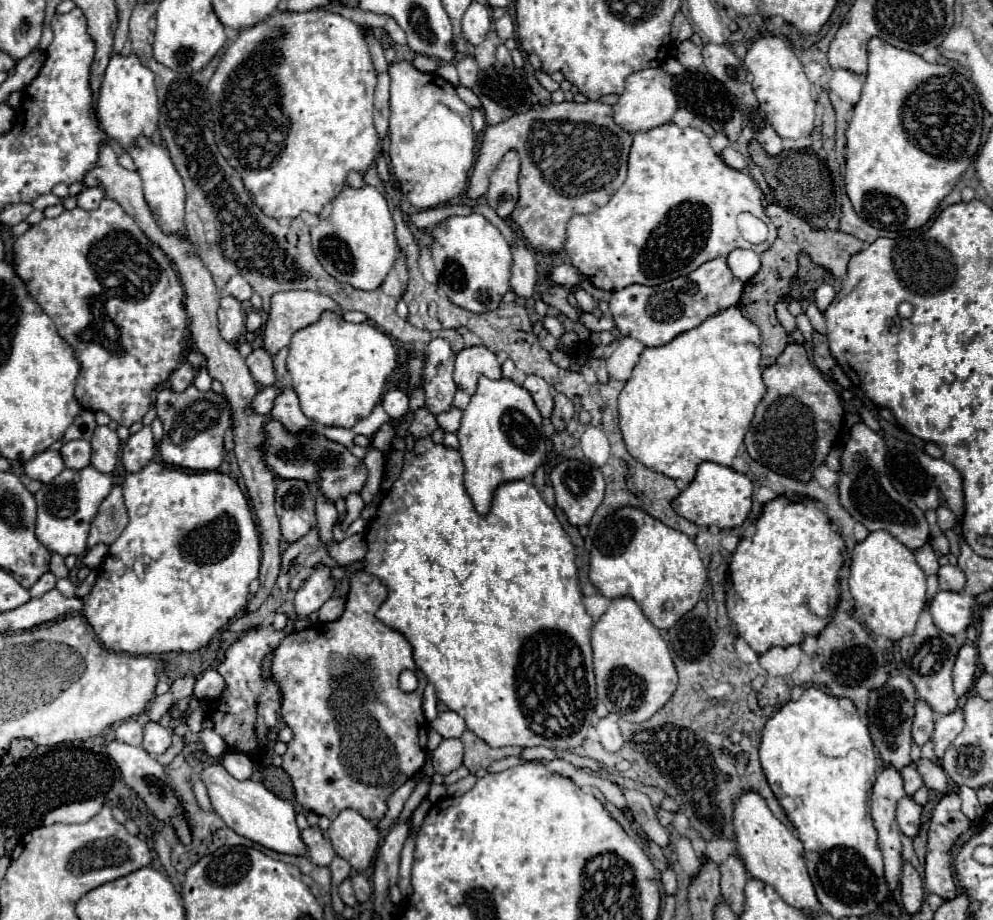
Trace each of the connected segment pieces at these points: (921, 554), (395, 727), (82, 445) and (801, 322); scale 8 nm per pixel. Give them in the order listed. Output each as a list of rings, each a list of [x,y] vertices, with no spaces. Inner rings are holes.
[[[925,543],[923,547],[919,547],[915,553],[915,561],[917,565],[927,573],[927,575],[935,575],[937,569],[939,569],[939,563],[937,563],[937,555],[933,551],[933,547],[929,543]]]
[[[339,621],[313,625],[303,631],[287,635],[273,651],[271,671],[281,691],[279,717],[291,727],[293,739],[287,743],[283,755],[283,769],[291,775],[295,799],[305,809],[335,819],[343,809],[355,809],[369,821],[379,821],[387,813],[387,799],[425,763],[429,723],[421,711],[421,695],[425,679],[419,679],[419,689],[407,693],[407,703],[389,707],[375,699],[375,689],[363,669],[349,657],[329,657],[329,633],[339,633]]]
[[[69,441],[61,449],[65,467],[81,471],[91,465],[91,443],[89,441]]]
[[[799,313],[795,319],[797,319],[797,329],[803,333],[805,341],[811,345],[811,333],[813,333],[813,327],[811,327],[811,323],[809,323],[807,315],[805,315],[805,313]]]

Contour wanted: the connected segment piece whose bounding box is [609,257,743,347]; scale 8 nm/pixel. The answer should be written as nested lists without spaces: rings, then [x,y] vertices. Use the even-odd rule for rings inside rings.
[[[717,257],[713,261],[703,263],[693,273],[679,279],[671,279],[657,287],[629,285],[621,291],[615,291],[609,299],[609,311],[617,329],[623,335],[633,337],[645,343],[647,347],[661,347],[673,341],[677,335],[701,325],[707,317],[715,315],[717,311],[737,305],[741,293],[743,281],[739,281],[731,273],[725,257]]]

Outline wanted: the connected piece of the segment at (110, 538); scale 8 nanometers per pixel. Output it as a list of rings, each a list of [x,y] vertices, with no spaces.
[[[119,485],[113,487],[109,497],[101,503],[99,513],[95,515],[91,523],[91,533],[87,539],[89,547],[95,547],[97,543],[111,545],[119,533],[127,527],[127,507],[123,501],[123,491]]]

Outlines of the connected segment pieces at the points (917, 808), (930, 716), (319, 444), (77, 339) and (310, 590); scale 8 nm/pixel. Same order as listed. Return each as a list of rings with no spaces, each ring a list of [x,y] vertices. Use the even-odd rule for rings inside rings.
[[[905,795],[897,803],[897,823],[899,823],[901,833],[905,833],[907,837],[915,837],[917,835],[921,811],[923,811],[923,807],[919,803],[915,803],[913,797],[909,797],[909,795]]]
[[[917,699],[915,717],[913,717],[912,724],[912,737],[915,743],[923,745],[925,741],[930,740],[934,730],[934,721],[935,713],[933,713],[933,709],[925,701]]]
[[[275,419],[267,421],[265,425],[267,433],[267,465],[271,465],[271,471],[279,479],[303,479],[311,483],[315,475],[321,475],[321,489],[331,497],[331,501],[337,501],[339,497],[347,497],[353,491],[361,491],[365,479],[367,479],[367,469],[361,459],[355,459],[347,447],[333,443],[325,439],[321,433],[287,433],[283,425]]]
[[[105,197],[101,201],[99,209],[95,209],[95,211],[85,211],[81,207],[75,207],[73,211],[65,211],[63,215],[59,215],[55,219],[43,219],[41,223],[29,227],[29,231],[25,235],[17,237],[17,241],[13,245],[13,251],[15,251],[15,271],[17,271],[17,275],[25,281],[29,293],[35,297],[35,301],[41,305],[41,309],[53,319],[53,323],[57,325],[59,335],[75,349],[75,355],[81,361],[81,373],[79,373],[79,379],[77,379],[75,397],[83,405],[83,409],[103,411],[113,421],[117,421],[119,425],[125,425],[125,427],[131,427],[133,423],[141,421],[143,415],[149,411],[151,391],[155,387],[159,387],[161,383],[167,383],[171,373],[179,367],[183,339],[185,339],[185,331],[187,331],[187,311],[185,311],[185,305],[183,305],[185,293],[183,293],[183,287],[179,285],[179,275],[171,267],[167,255],[155,243],[151,243],[147,239],[147,235],[135,225],[133,217],[127,215],[123,211],[123,207],[117,201],[111,201],[109,197]]]
[[[323,565],[315,567],[313,575],[295,593],[295,599],[293,599],[295,613],[299,617],[309,617],[311,613],[319,611],[321,605],[331,597],[333,589],[335,589],[335,581],[331,579],[329,569]]]

